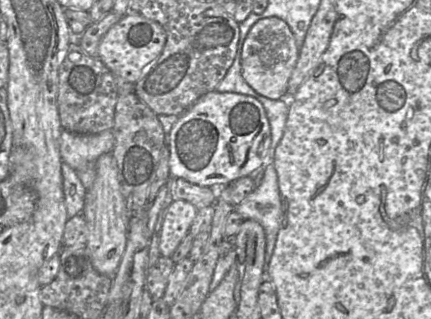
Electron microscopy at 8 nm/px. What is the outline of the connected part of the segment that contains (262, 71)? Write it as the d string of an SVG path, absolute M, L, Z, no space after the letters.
M277 17L257 21L241 48L241 74L258 94L269 99L286 99L288 82L297 63L299 48L287 23Z

